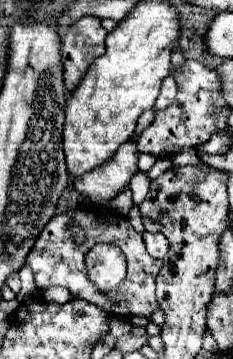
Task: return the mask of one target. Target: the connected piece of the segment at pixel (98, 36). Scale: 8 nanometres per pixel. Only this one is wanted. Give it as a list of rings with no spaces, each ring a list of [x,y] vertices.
[[[81,17],[75,25],[69,27],[63,37],[63,67],[65,67],[65,87],[69,93],[81,83],[89,65],[105,53],[107,31],[101,25],[99,17]]]

